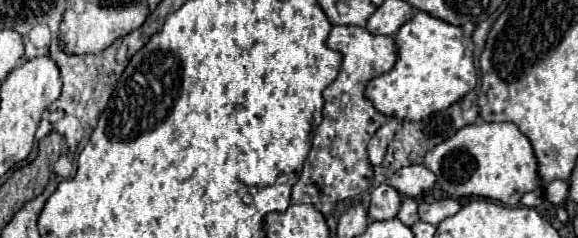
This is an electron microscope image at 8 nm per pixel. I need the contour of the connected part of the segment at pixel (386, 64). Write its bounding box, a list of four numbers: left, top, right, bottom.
[292,27,396,217]

